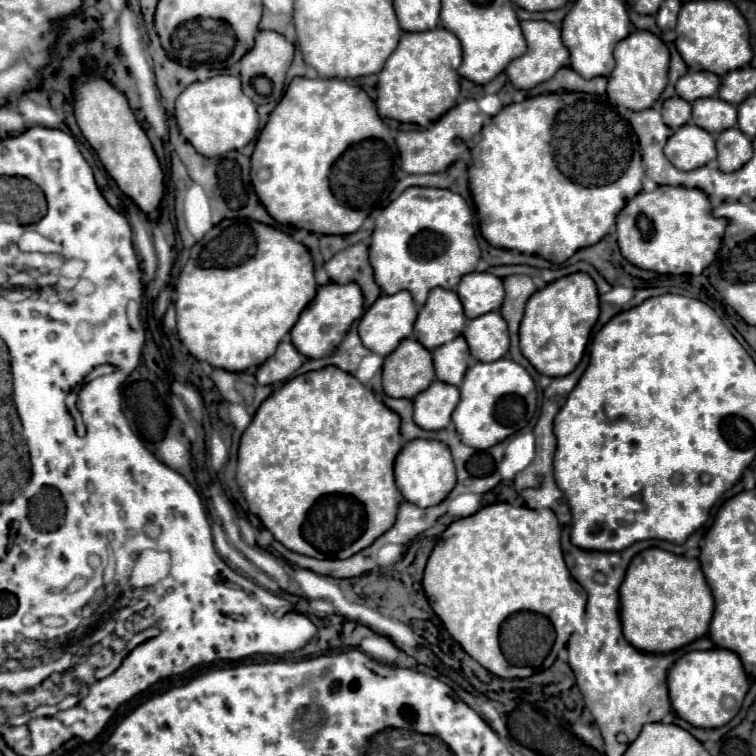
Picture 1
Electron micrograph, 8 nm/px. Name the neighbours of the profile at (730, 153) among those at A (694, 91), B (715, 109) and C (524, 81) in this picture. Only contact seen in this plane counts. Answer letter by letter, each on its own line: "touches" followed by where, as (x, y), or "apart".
A: apart
B: touches (725, 128)
C: apart

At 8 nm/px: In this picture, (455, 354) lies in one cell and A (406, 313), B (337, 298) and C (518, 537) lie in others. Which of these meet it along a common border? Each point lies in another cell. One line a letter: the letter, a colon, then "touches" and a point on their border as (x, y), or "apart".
A: apart
B: apart
C: apart

